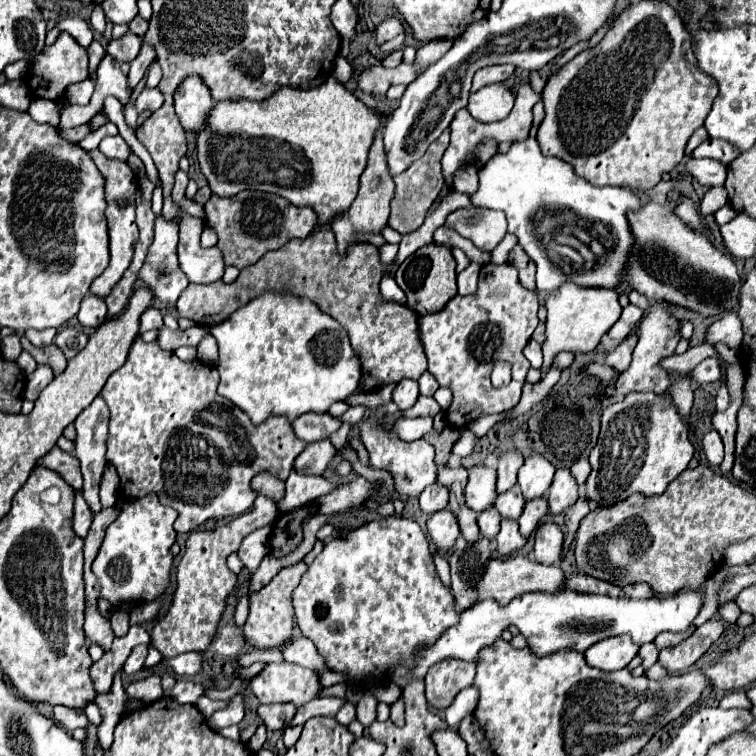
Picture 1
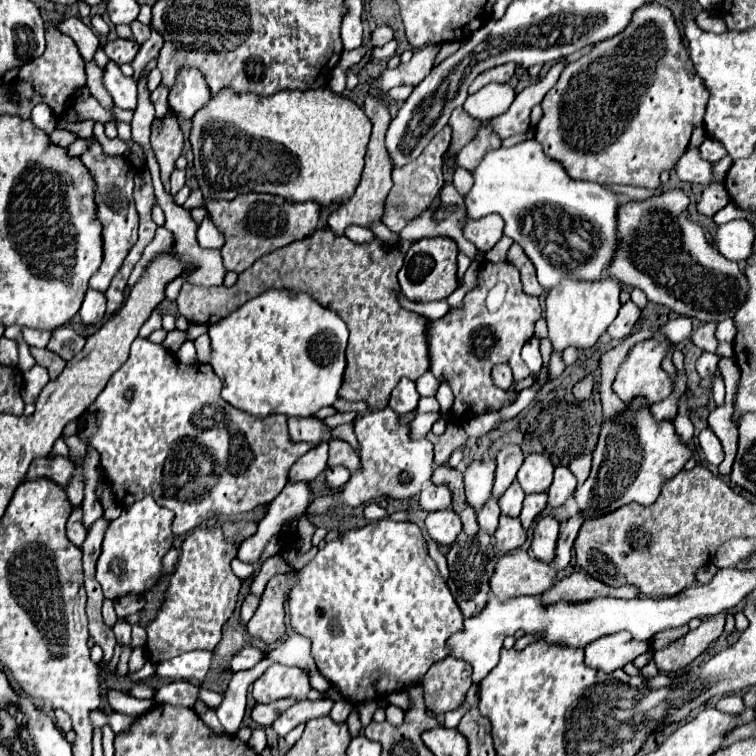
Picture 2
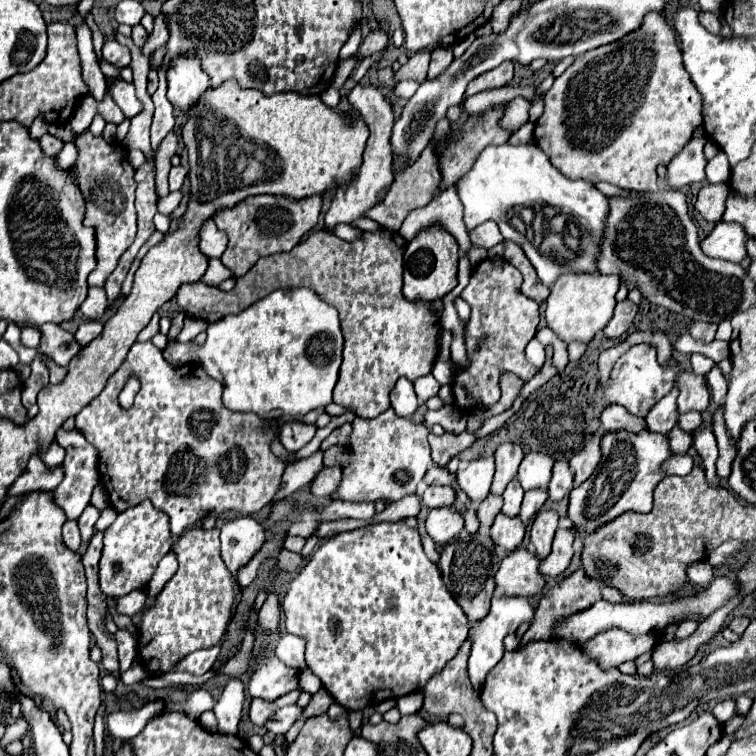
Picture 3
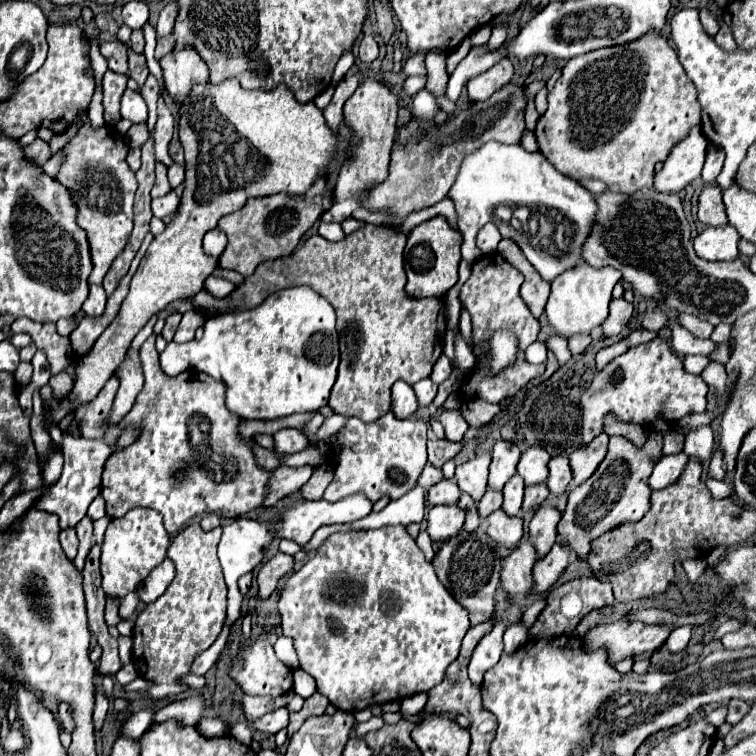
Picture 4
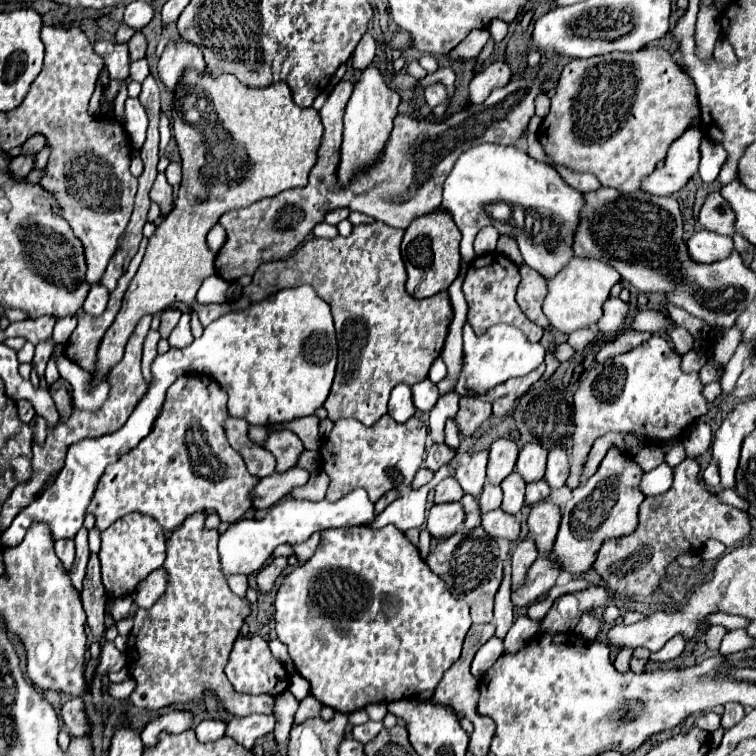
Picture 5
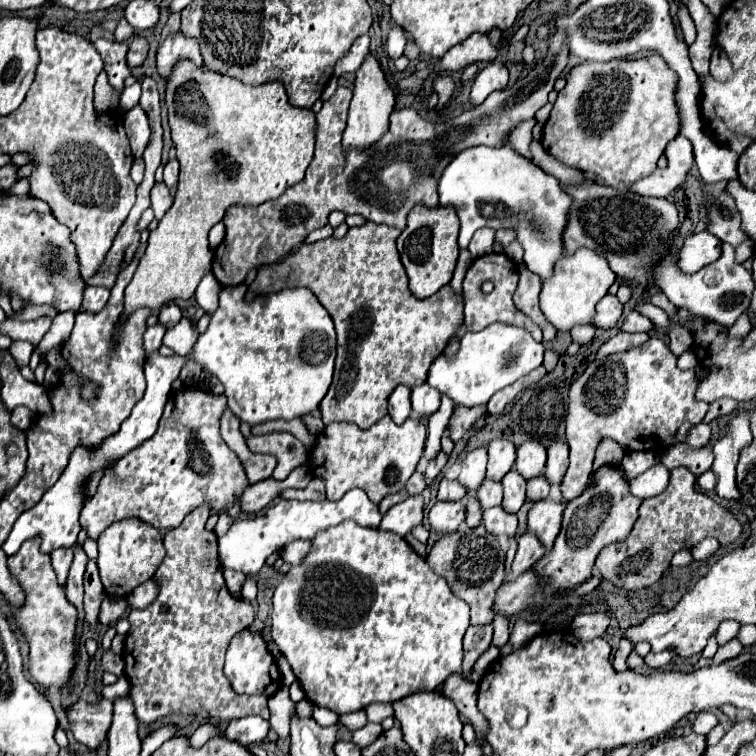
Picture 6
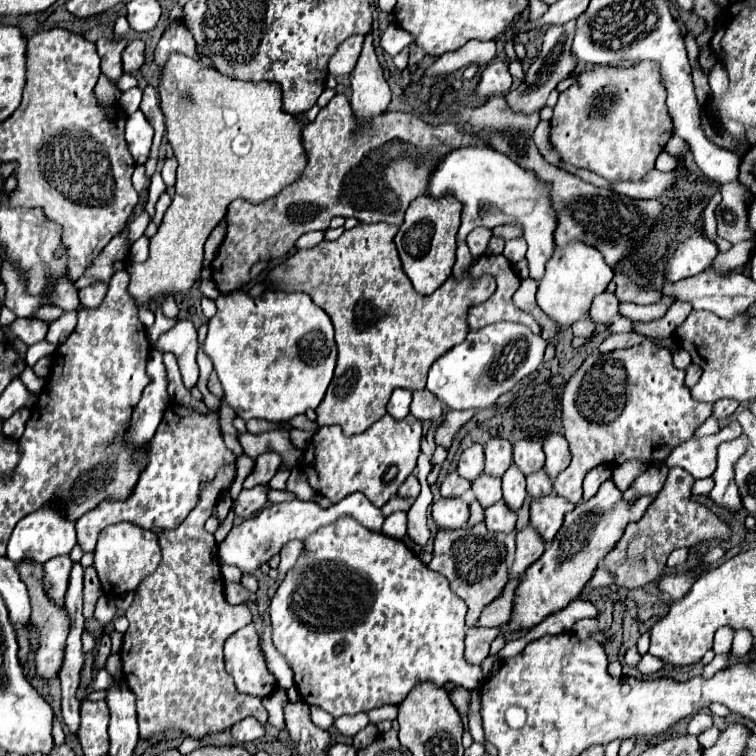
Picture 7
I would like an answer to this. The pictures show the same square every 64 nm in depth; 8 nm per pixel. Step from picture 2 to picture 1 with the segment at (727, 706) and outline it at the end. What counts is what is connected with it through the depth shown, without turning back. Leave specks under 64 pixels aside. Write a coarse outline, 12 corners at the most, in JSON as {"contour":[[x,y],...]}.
{"contour":[[744,690],[726,694],[720,706],[750,708],[752,702],[746,698]]}

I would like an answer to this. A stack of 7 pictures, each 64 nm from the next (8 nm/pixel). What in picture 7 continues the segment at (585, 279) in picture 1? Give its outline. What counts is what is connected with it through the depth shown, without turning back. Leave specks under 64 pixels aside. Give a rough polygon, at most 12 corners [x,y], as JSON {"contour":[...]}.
{"contour":[[490,146],[450,152],[434,198],[462,204],[458,240],[524,226],[530,278],[556,248],[552,184]]}

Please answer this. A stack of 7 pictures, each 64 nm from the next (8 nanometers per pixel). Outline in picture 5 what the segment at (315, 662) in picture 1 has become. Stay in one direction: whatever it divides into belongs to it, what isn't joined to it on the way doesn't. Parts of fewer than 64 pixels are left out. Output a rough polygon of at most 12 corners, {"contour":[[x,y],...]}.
{"contour":[[278,638],[270,640],[270,650],[284,666],[292,668],[288,646]]}

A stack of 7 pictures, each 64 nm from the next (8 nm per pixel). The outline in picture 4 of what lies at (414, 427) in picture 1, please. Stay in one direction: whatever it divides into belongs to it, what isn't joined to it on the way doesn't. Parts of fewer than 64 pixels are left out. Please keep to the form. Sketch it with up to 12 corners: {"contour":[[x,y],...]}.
{"contour":[[440,408],[436,420],[442,422],[445,436],[462,440],[468,430],[460,410]]}

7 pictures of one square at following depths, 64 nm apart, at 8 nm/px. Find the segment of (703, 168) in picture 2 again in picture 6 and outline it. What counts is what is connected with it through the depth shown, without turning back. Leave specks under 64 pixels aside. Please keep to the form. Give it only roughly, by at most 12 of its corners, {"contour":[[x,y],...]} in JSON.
{"contour":[[686,136],[668,144],[668,166],[638,180],[632,192],[666,198],[694,166]]}

